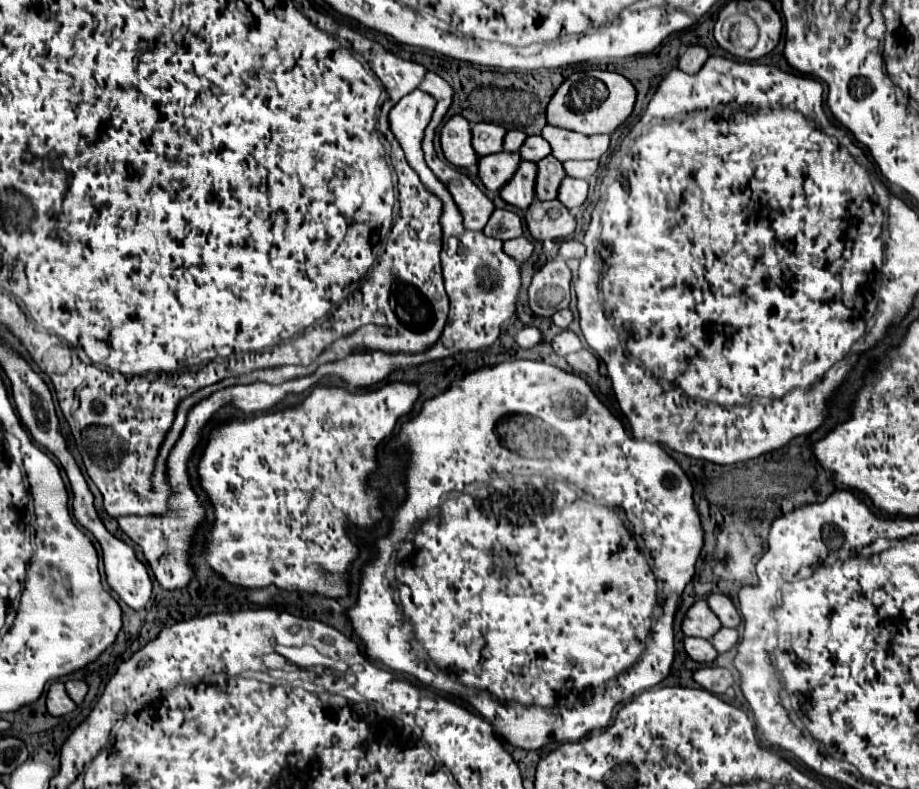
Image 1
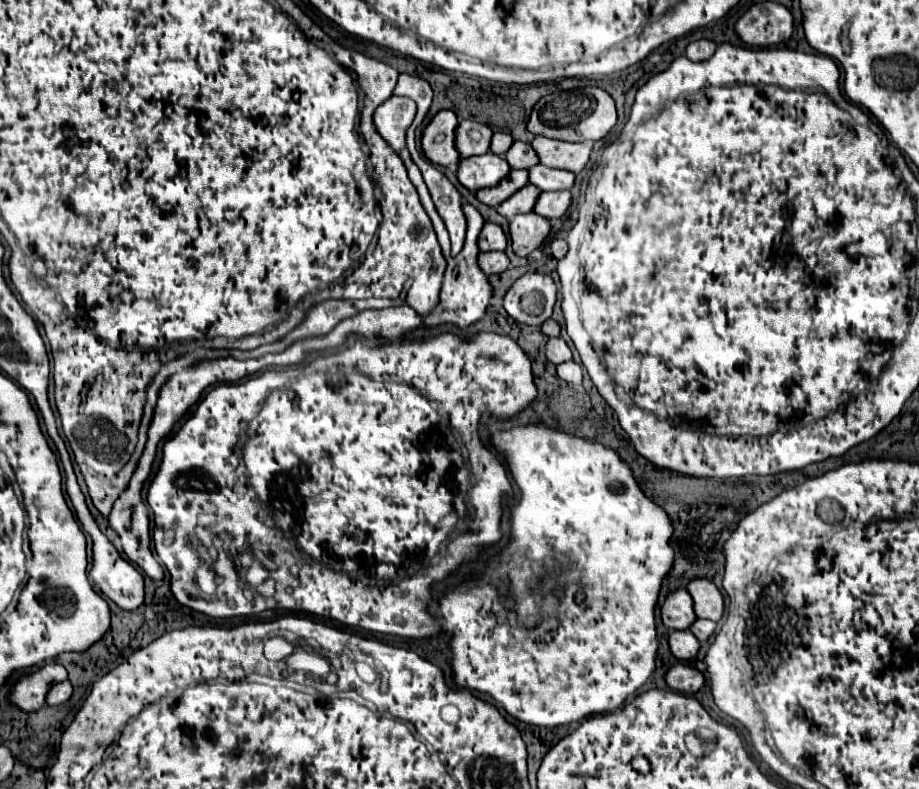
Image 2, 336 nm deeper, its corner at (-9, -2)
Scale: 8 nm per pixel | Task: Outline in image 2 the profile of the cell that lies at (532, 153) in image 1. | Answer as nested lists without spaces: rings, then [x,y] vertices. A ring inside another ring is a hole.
[[[513,142],[513,146],[507,150],[505,158],[507,158],[511,168],[529,170],[531,166],[539,164],[539,158],[537,158],[535,150],[531,150],[531,144],[525,144],[525,142]]]

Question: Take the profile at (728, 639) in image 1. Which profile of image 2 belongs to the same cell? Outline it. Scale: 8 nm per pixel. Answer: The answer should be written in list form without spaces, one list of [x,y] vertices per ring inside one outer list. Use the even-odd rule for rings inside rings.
[[[697,618],[695,624],[693,624],[689,630],[695,634],[695,638],[697,638],[699,642],[705,642],[705,640],[713,634],[713,630],[715,630],[715,622],[711,622],[711,620],[703,620],[703,618]]]

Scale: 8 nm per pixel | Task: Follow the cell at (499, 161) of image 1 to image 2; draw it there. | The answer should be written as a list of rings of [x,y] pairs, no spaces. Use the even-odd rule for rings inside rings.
[[[487,152],[475,158],[461,158],[457,168],[457,180],[467,190],[475,192],[481,188],[497,186],[509,174],[509,170],[511,168],[503,156]]]

